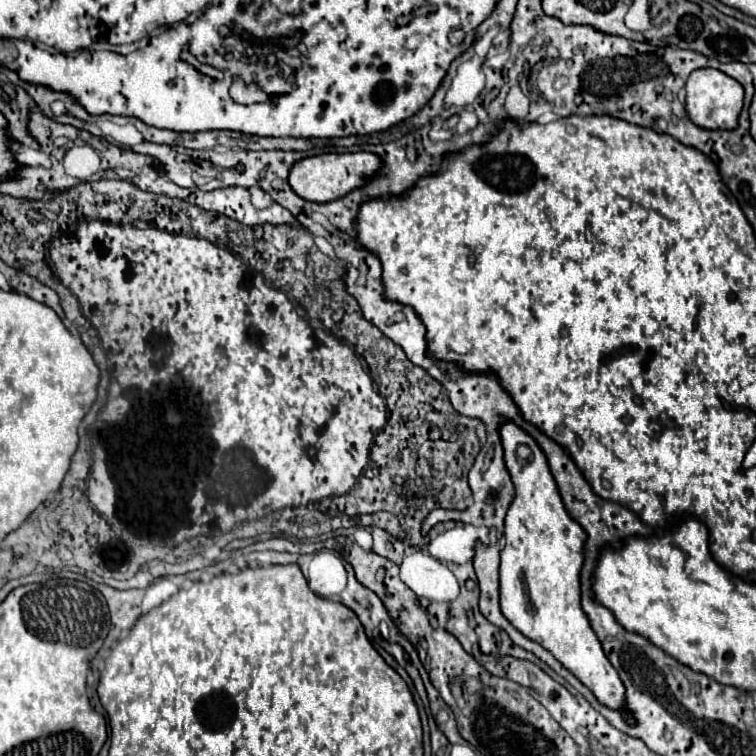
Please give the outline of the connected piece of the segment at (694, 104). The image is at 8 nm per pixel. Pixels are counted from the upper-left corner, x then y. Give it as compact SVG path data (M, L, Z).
M695 69L685 85L687 117L701 129L737 129L737 119L743 109L743 87L733 77L719 69Z

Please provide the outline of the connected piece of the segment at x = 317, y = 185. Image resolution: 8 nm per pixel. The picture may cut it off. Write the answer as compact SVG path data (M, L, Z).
M367 151L343 153L343 155L325 153L325 155L307 157L299 163L295 163L291 169L291 175L289 175L289 185L305 201L329 203L329 201L345 197L349 191L353 191L357 187L363 187L367 183L367 179L369 177L373 179L381 169L383 169L383 161L375 153L367 153Z

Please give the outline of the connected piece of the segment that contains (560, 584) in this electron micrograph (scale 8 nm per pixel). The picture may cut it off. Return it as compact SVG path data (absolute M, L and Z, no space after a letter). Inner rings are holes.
M503 421L499 427L499 437L503 441L503 459L507 465L507 471L511 475L511 481L515 485L515 499L507 511L505 517L505 547L501 551L501 613L507 617L507 621L519 629L527 639L539 643L547 651L553 653L557 661L561 661L583 685L587 685L595 697L607 705L607 707L621 707L625 703L625 687L615 671L615 667L609 663L609 659L603 653L603 647L591 629L591 623L581 609L581 581L579 573L583 567L583 547L587 541L587 533L583 527L571 519L567 513L563 499L559 495L557 483L551 475L551 469L547 465L547 457L543 449L535 443L535 439L525 431L519 429L513 421ZM517 445L529 445L531 447L531 457L519 459L515 449Z

